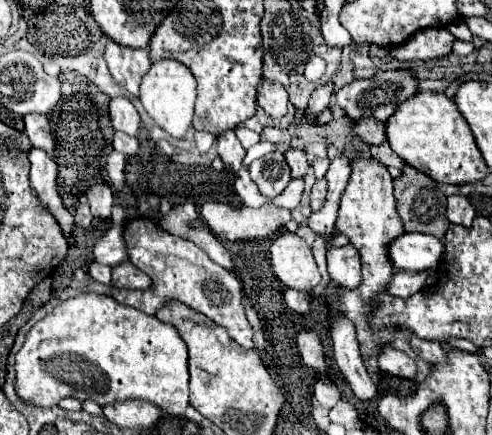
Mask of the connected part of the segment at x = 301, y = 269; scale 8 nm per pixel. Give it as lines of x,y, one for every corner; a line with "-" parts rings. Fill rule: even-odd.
286,232
272,242
270,263
280,281
300,292
310,292
322,278
310,246
292,232

